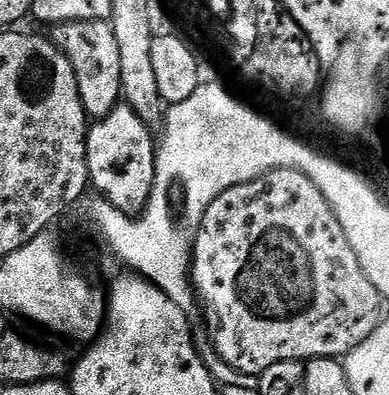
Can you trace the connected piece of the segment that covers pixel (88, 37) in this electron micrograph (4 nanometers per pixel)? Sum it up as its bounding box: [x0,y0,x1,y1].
[49,19,123,120]

